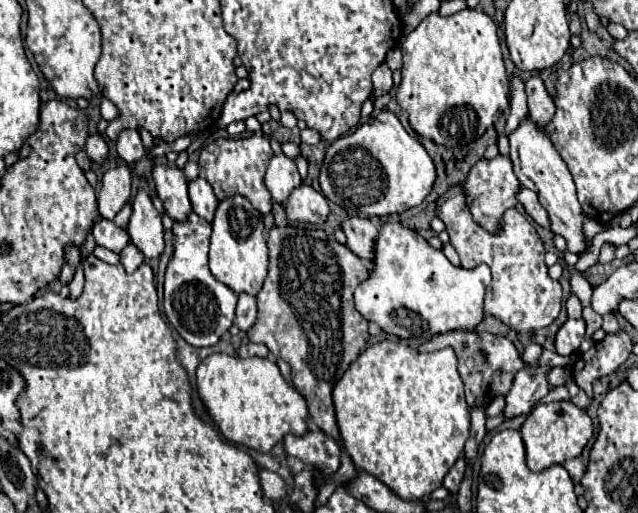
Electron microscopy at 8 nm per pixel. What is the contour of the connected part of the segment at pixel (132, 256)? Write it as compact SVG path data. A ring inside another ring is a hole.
M128 244L128 246L120 252L120 264L124 266L126 274L132 274L142 262L144 262L144 254L142 254L134 244Z

